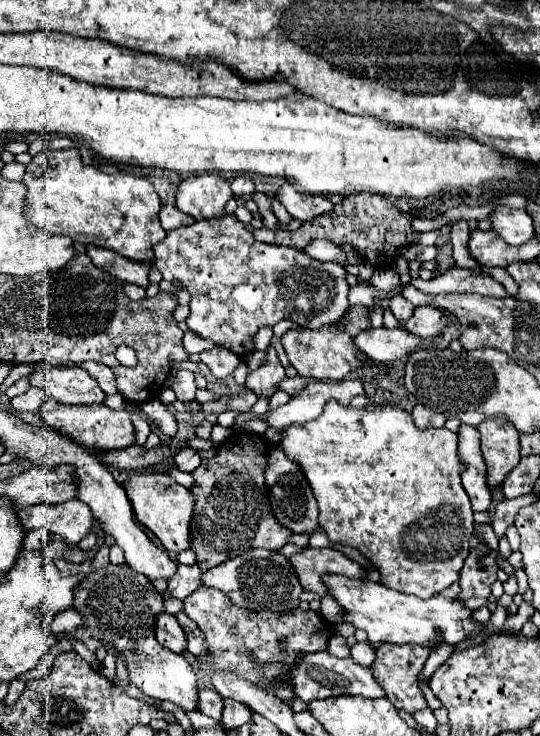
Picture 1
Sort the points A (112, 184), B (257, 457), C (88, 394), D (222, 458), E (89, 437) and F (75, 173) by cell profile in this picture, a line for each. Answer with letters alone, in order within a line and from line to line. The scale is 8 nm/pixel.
A F
B D
C
E

